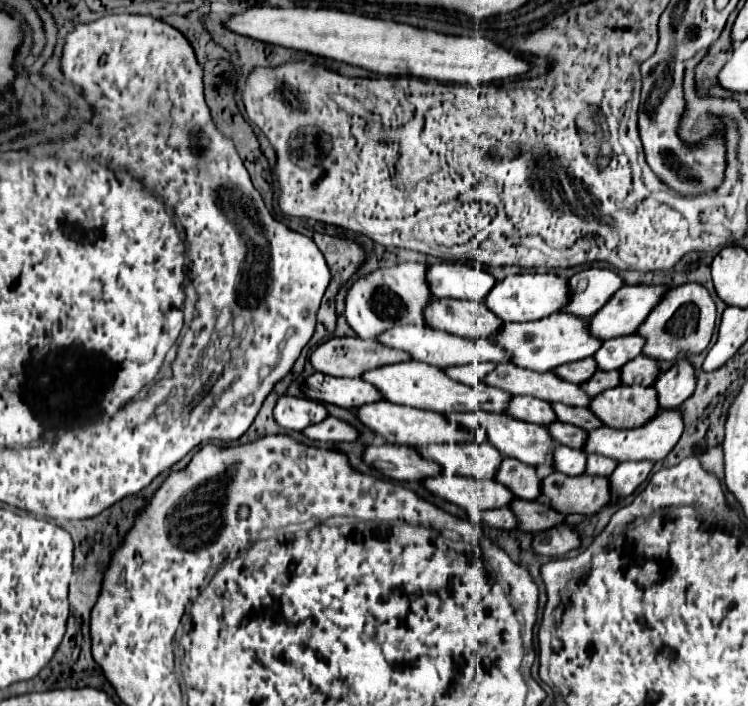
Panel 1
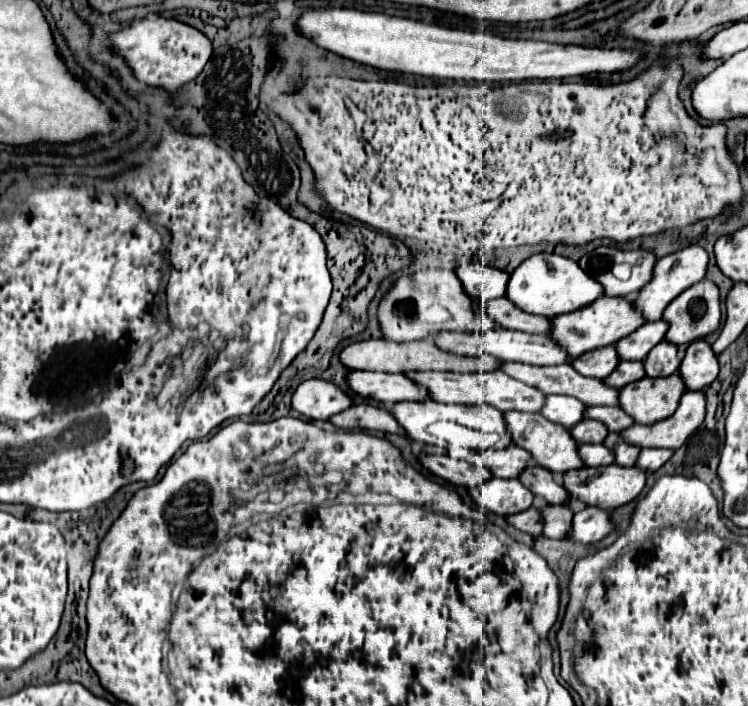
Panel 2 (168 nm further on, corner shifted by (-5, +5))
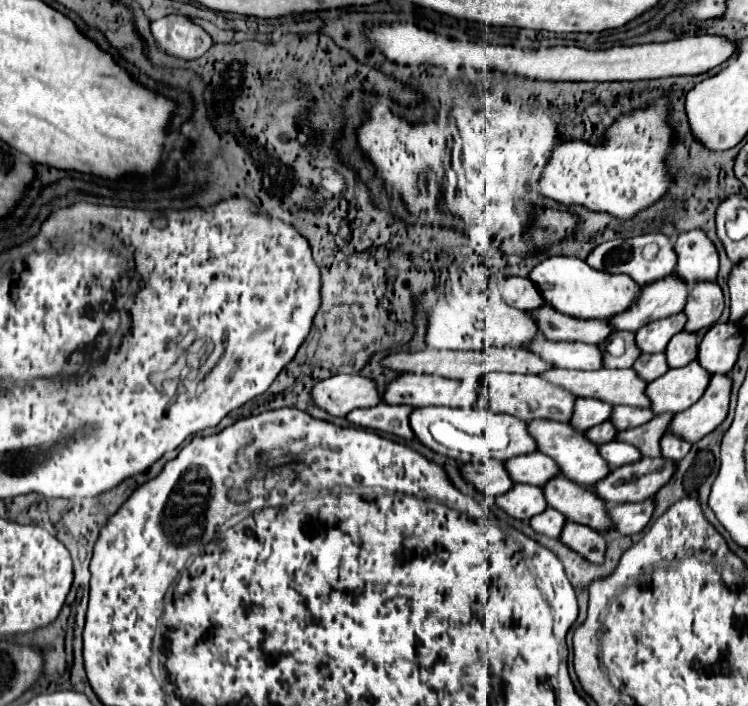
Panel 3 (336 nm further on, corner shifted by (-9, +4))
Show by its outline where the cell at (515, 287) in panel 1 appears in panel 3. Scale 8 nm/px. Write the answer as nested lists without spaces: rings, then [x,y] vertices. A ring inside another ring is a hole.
[[[564,255],[544,259],[530,271],[528,277],[532,283],[536,283],[540,295],[544,295],[544,301],[552,309],[576,319],[608,319],[616,313],[622,313],[634,303],[640,291],[640,287],[628,275],[608,275],[588,267],[586,261],[578,257]]]

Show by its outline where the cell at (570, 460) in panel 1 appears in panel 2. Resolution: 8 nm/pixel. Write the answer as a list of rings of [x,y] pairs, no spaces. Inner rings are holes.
[[[580,444],[578,452],[586,466],[608,466],[614,462],[612,450],[608,450],[604,444]]]

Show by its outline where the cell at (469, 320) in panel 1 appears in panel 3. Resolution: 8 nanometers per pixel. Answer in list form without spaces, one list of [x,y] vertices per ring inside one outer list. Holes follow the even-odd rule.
[[[538,307],[536,311],[526,311],[536,319],[540,333],[550,341],[582,341],[600,343],[612,335],[612,327],[604,321],[584,321],[562,315],[552,307]]]

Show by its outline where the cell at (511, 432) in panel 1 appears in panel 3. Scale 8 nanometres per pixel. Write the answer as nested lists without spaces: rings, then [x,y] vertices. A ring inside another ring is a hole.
[[[534,419],[532,423],[526,423],[526,427],[528,427],[528,433],[536,439],[538,451],[552,457],[566,479],[592,487],[594,483],[598,483],[610,473],[608,463],[598,455],[598,447],[590,443],[584,437],[584,433],[576,431],[570,423],[556,423],[554,419]]]

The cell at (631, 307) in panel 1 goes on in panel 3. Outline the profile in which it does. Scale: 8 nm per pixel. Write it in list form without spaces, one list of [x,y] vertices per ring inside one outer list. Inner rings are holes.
[[[704,231],[682,233],[674,245],[678,255],[674,275],[684,283],[716,281],[718,275],[718,253],[714,243],[704,235]]]

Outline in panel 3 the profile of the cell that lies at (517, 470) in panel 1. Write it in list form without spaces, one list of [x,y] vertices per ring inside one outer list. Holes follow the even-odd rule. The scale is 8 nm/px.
[[[558,475],[550,479],[542,487],[542,491],[548,501],[548,507],[566,515],[566,519],[588,525],[596,531],[604,531],[610,527],[604,501],[600,501],[600,497],[590,489]]]

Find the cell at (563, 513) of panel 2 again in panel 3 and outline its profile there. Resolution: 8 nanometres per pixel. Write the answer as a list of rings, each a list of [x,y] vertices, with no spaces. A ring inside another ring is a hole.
[[[566,521],[564,531],[560,533],[560,541],[566,543],[570,549],[578,551],[580,555],[584,555],[592,563],[604,561],[604,551],[606,551],[604,535],[600,535],[588,525]]]

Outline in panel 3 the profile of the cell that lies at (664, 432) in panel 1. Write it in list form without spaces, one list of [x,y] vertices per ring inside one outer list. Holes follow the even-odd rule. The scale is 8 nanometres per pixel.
[[[714,375],[704,395],[690,409],[674,415],[666,433],[684,437],[684,441],[688,443],[696,443],[696,439],[708,435],[722,423],[722,419],[728,413],[730,387],[732,387],[730,377]]]

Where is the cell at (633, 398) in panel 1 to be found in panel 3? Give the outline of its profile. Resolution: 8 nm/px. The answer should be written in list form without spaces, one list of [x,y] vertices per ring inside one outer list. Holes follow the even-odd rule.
[[[698,361],[680,369],[670,369],[660,379],[648,383],[646,395],[652,413],[680,413],[688,409],[702,397],[708,381],[710,375],[698,365]]]

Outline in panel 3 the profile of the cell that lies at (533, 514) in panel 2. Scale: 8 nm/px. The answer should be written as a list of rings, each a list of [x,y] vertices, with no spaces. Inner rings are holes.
[[[548,507],[540,515],[534,515],[528,523],[536,533],[542,533],[542,535],[548,535],[548,537],[558,537],[564,523],[566,523],[566,517],[560,511]]]

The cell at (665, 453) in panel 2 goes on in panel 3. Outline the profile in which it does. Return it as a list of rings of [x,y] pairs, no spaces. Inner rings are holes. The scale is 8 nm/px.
[[[668,433],[660,439],[660,451],[662,451],[664,459],[672,459],[674,463],[678,463],[690,451],[690,443]]]

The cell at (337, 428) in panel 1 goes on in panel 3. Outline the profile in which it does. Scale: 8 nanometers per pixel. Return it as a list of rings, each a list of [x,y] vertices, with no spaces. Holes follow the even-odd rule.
[[[378,403],[374,407],[366,409],[356,409],[346,415],[346,419],[352,425],[364,427],[364,429],[376,429],[384,433],[398,435],[402,439],[414,439],[414,433],[408,425],[408,415],[412,407],[408,405],[388,405],[388,403]]]

